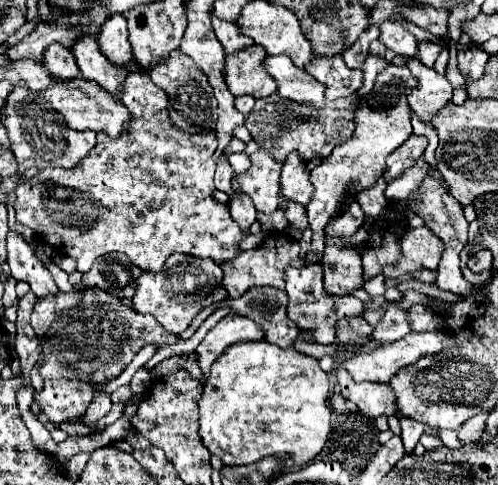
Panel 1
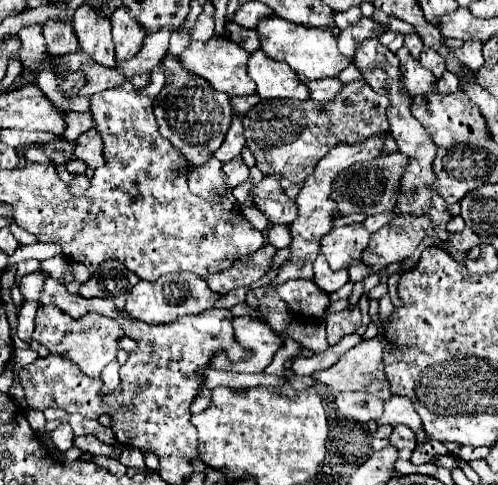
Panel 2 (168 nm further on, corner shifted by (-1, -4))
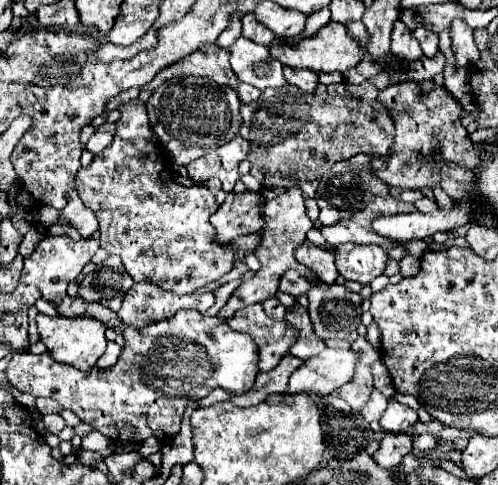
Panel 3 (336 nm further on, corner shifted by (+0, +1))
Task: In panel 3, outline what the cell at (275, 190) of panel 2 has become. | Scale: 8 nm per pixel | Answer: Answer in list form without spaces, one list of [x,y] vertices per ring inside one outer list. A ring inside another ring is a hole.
[[[249,191],[241,195],[229,193],[227,199],[221,203],[221,207],[211,215],[211,223],[215,227],[215,239],[219,239],[219,243],[231,243],[241,235],[259,231],[263,227],[263,217],[259,215],[261,205],[257,201],[259,201],[259,193],[249,193]]]

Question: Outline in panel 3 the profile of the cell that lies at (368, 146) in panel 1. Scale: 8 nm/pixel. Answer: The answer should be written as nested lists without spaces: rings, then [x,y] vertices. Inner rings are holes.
[[[291,187],[287,189],[285,193],[281,193],[279,197],[267,201],[263,207],[261,207],[261,215],[265,219],[265,225],[263,225],[263,237],[261,237],[261,243],[257,245],[257,249],[253,251],[255,257],[259,259],[261,267],[259,271],[255,271],[255,277],[251,281],[243,281],[235,291],[233,295],[229,297],[227,305],[219,311],[219,319],[227,321],[235,311],[247,307],[247,305],[255,305],[255,303],[263,303],[265,299],[273,297],[277,293],[277,285],[279,285],[279,277],[289,271],[289,269],[301,269],[303,265],[299,265],[293,257],[293,251],[295,247],[299,247],[303,241],[305,241],[305,235],[307,231],[313,227],[313,223],[309,221],[307,217],[307,211],[305,211],[305,205],[303,205],[303,193],[299,187]]]

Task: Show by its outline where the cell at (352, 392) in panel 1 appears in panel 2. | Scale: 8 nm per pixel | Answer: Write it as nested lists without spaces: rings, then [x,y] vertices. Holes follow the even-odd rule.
[[[396,394],[384,400],[384,414],[378,418],[378,426],[382,424],[390,424],[390,426],[406,424],[414,432],[422,430],[422,420],[414,410],[412,400],[408,400],[406,396],[396,396]]]

